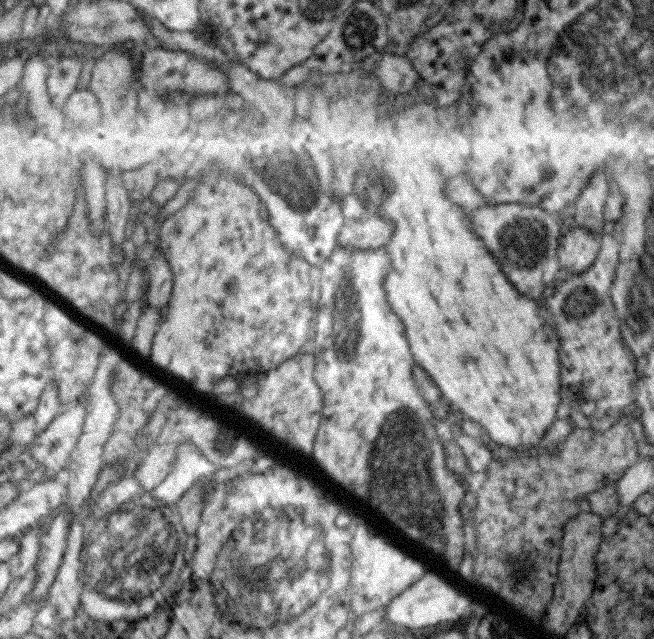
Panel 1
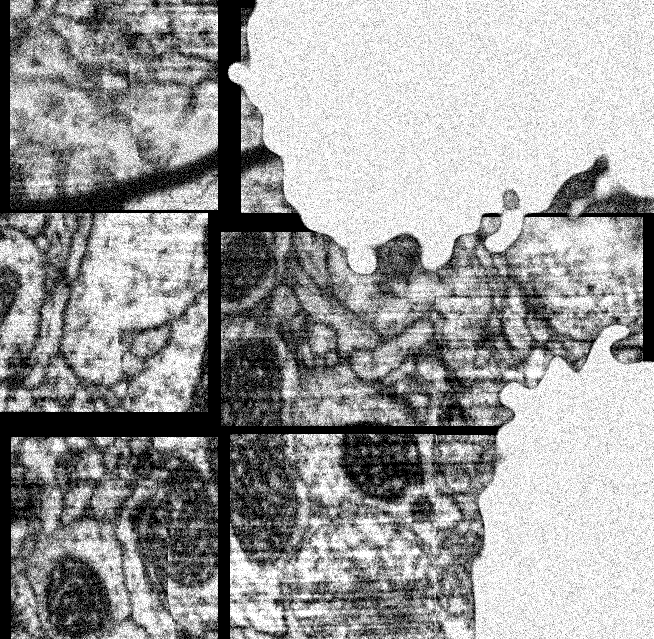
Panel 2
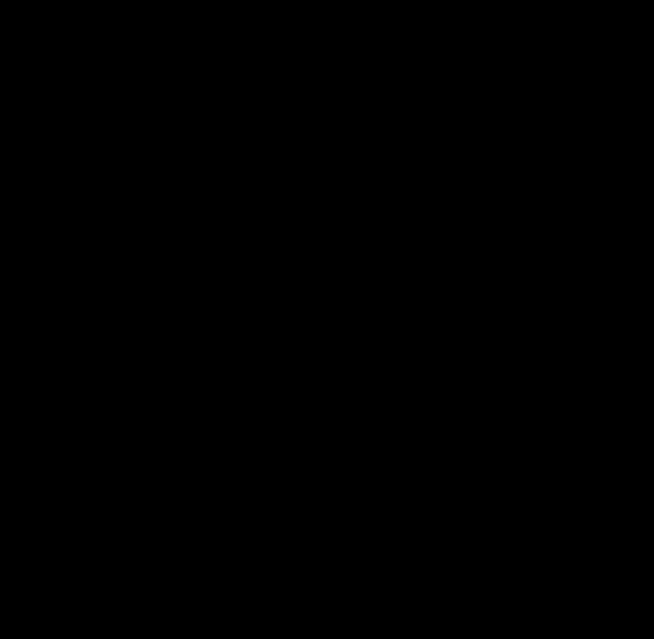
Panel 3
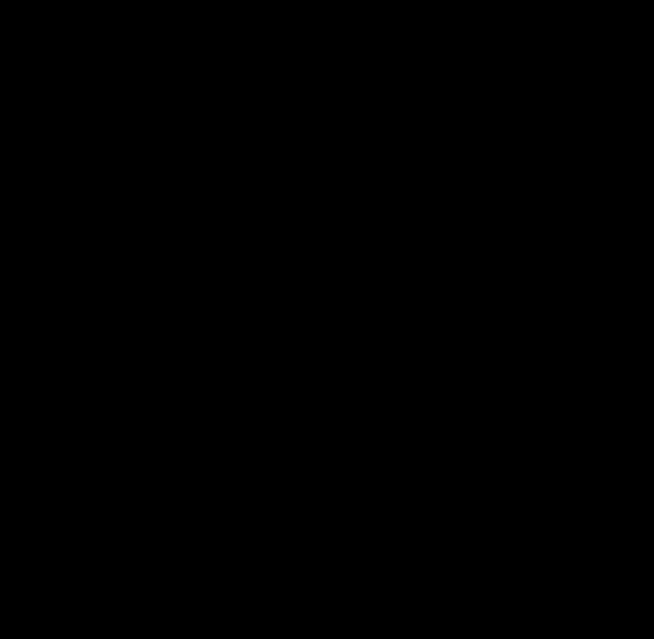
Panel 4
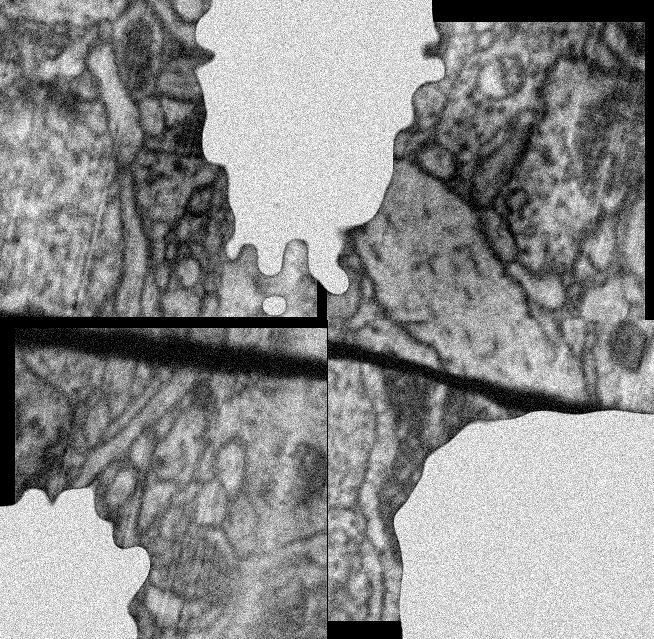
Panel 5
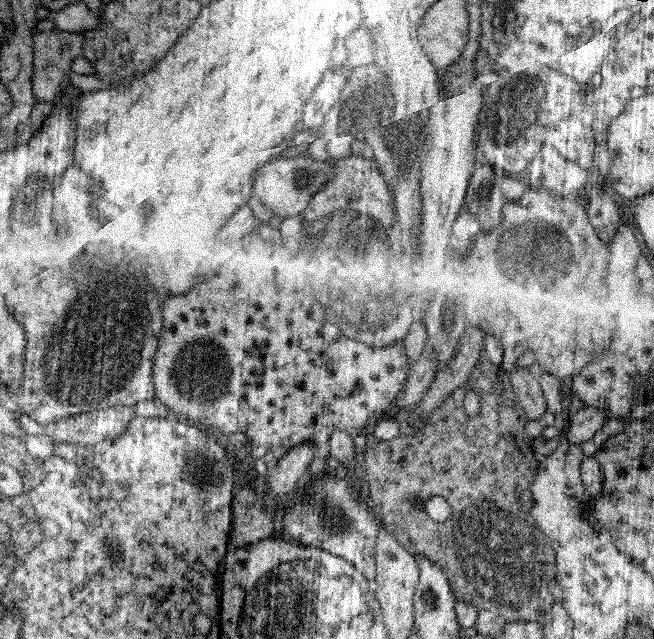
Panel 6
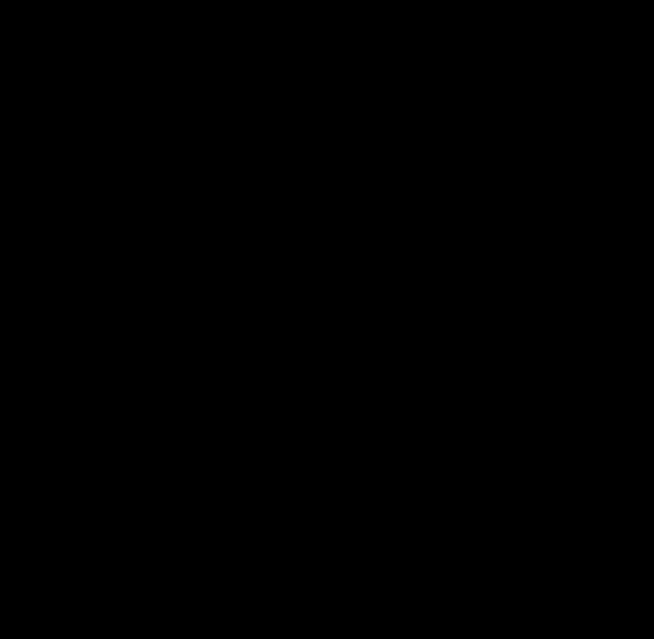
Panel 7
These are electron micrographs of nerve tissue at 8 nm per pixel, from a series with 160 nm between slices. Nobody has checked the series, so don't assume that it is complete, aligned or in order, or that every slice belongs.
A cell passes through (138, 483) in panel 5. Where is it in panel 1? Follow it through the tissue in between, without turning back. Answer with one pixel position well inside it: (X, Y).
(28, 508)

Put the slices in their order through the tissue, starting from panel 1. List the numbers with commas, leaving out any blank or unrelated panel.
1, 5, 2, 6

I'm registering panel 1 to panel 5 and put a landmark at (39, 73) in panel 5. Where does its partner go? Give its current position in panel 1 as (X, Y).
(14, 92)

